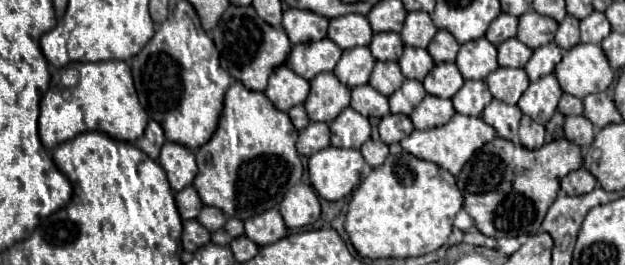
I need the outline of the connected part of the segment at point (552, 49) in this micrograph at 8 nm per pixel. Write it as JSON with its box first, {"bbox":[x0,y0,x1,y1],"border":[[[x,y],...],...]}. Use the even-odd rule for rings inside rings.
{"bbox":[525,42,561,80],"border":[[[549,42],[549,44],[533,50],[531,60],[525,64],[525,72],[527,72],[529,80],[539,80],[541,76],[551,74],[559,60],[561,60],[561,48],[555,42]]]}

